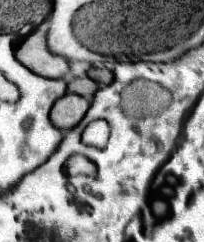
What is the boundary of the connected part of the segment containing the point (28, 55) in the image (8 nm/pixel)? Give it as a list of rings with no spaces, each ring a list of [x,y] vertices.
[[[48,20],[40,24],[16,50],[16,58],[30,68],[32,72],[44,76],[44,78],[64,78],[70,72],[68,60],[52,54],[46,46],[46,34],[48,34]]]

